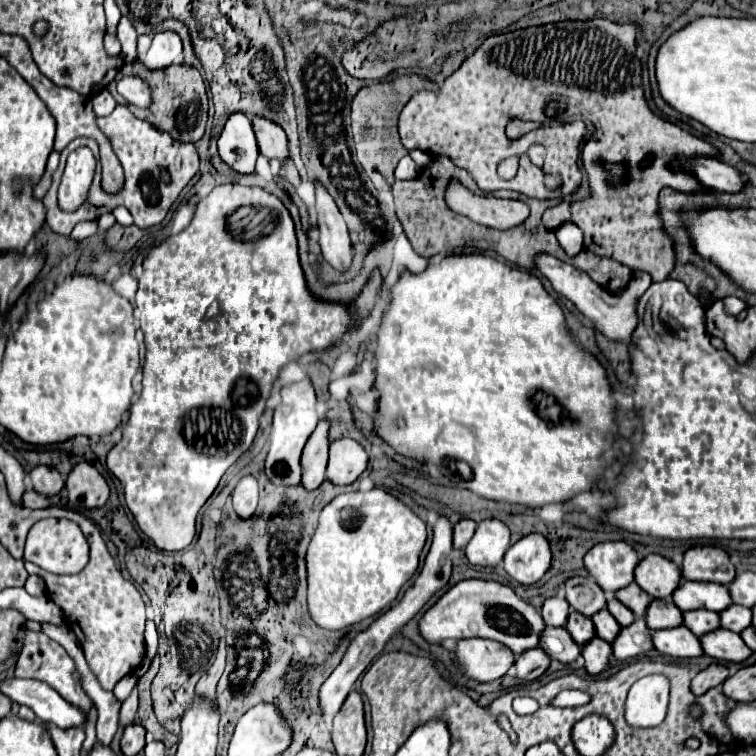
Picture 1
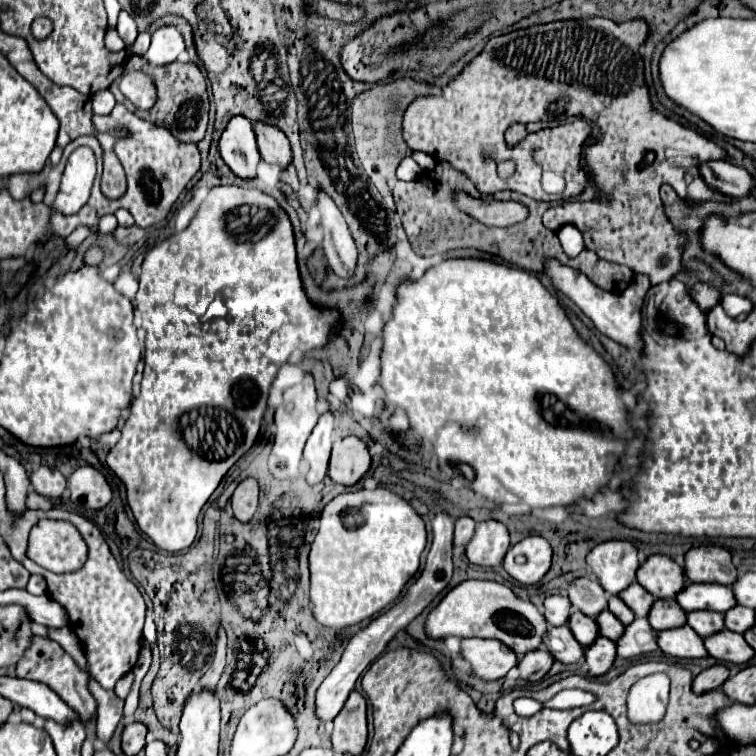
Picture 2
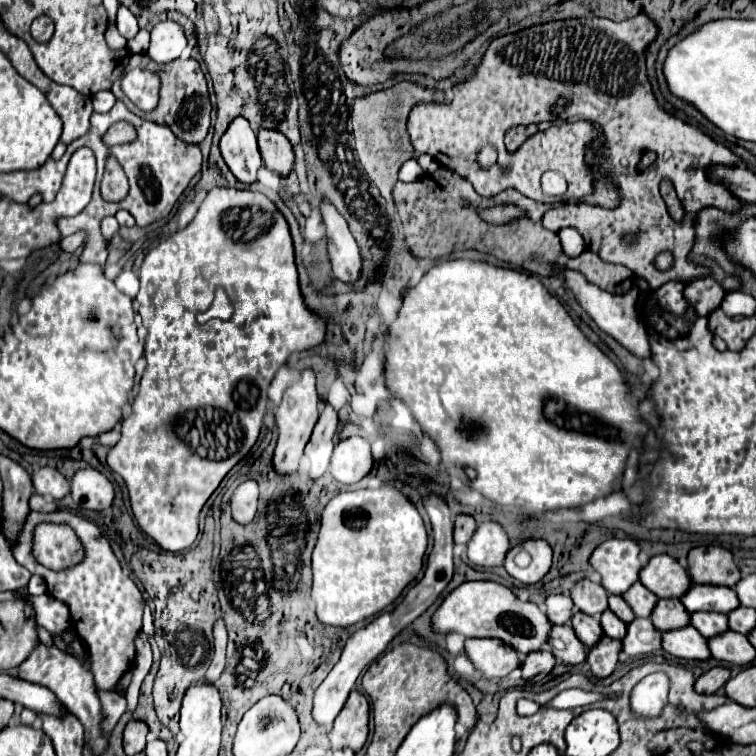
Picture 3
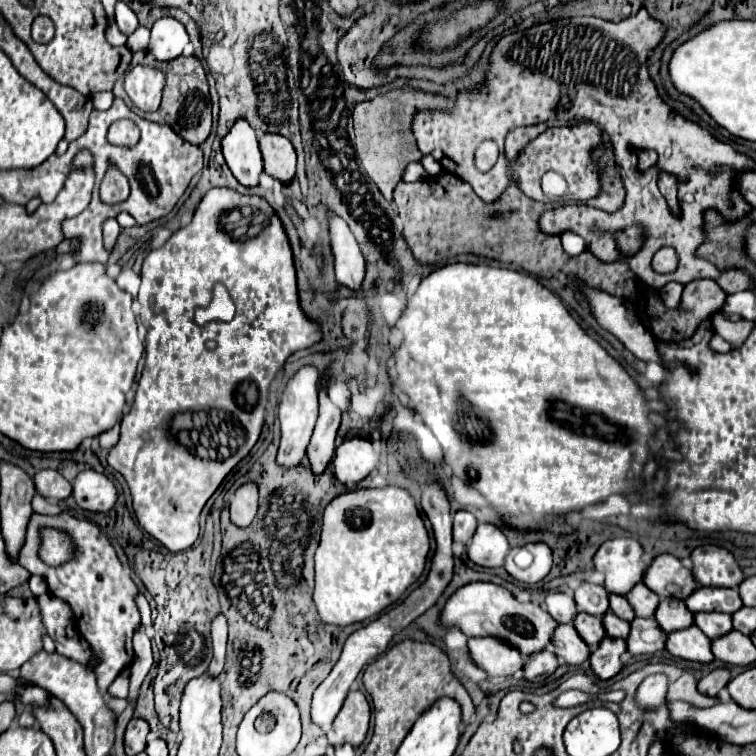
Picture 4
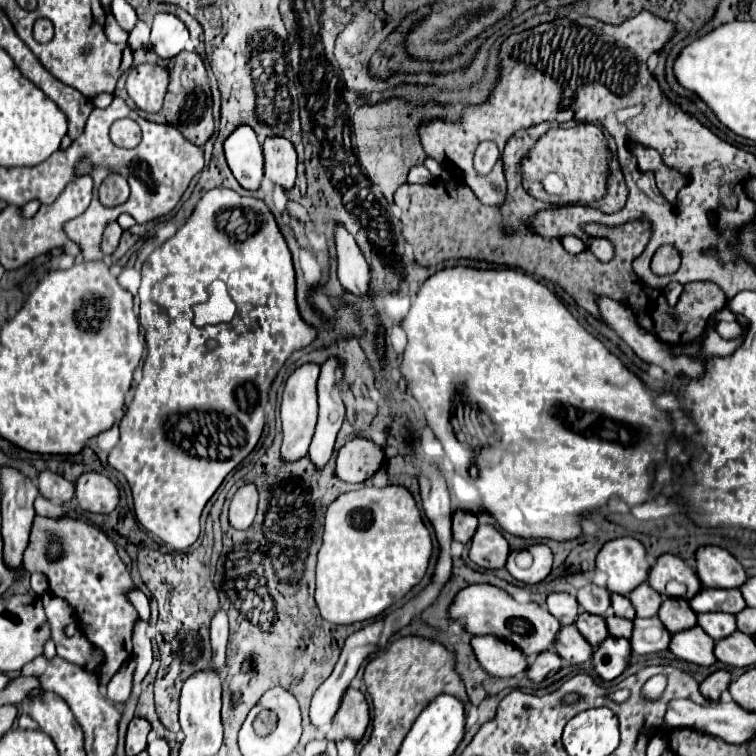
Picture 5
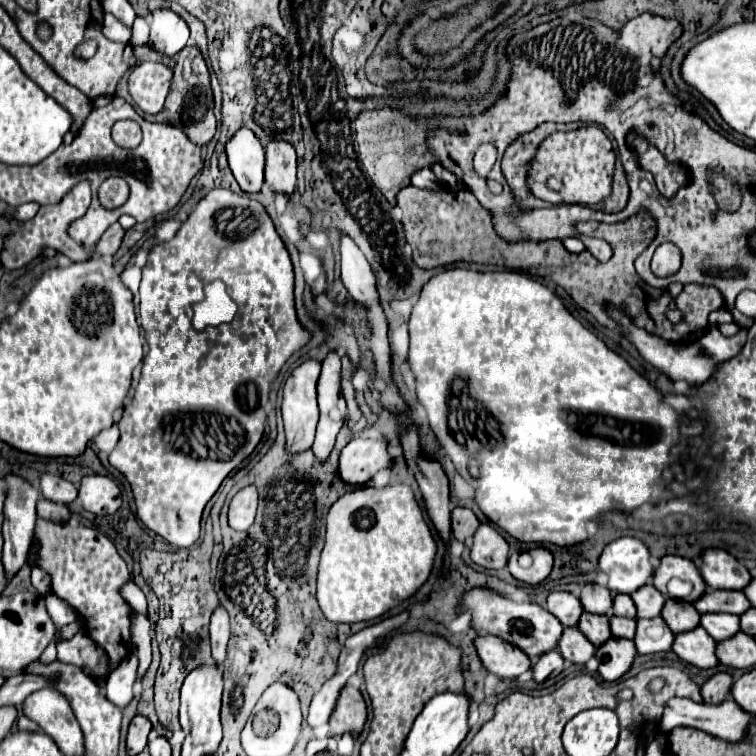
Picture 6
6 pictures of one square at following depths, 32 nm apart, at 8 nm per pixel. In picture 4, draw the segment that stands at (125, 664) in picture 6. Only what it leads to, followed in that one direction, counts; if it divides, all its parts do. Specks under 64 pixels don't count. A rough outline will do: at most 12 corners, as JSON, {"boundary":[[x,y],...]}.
{"boundary":[[130,668],[110,684],[108,694],[112,698],[128,698]]}

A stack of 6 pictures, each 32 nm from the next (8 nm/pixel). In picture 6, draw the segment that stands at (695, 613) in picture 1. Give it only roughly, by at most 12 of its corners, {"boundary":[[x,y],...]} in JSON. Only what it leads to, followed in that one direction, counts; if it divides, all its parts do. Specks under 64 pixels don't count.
{"boundary":[[702,614],[700,626],[716,640],[740,630],[732,614]]}

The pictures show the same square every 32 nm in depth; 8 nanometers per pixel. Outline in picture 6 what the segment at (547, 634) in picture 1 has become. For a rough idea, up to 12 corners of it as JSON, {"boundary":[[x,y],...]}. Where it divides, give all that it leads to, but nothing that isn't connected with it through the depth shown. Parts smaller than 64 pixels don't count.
{"boundary":[[564,628],[558,648],[564,660],[586,664],[596,646],[578,628]]}

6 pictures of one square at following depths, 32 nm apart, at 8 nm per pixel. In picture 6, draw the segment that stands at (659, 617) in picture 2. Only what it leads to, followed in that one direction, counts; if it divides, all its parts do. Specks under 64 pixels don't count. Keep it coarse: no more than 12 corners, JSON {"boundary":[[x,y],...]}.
{"boundary":[[666,600],[662,618],[674,634],[700,626],[690,602]]}

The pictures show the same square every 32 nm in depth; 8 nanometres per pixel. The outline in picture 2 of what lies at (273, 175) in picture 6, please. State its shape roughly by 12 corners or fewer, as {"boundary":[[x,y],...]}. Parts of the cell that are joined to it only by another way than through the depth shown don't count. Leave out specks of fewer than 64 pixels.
{"boundary":[[258,122],[262,158],[286,170],[292,150],[286,134]]}

